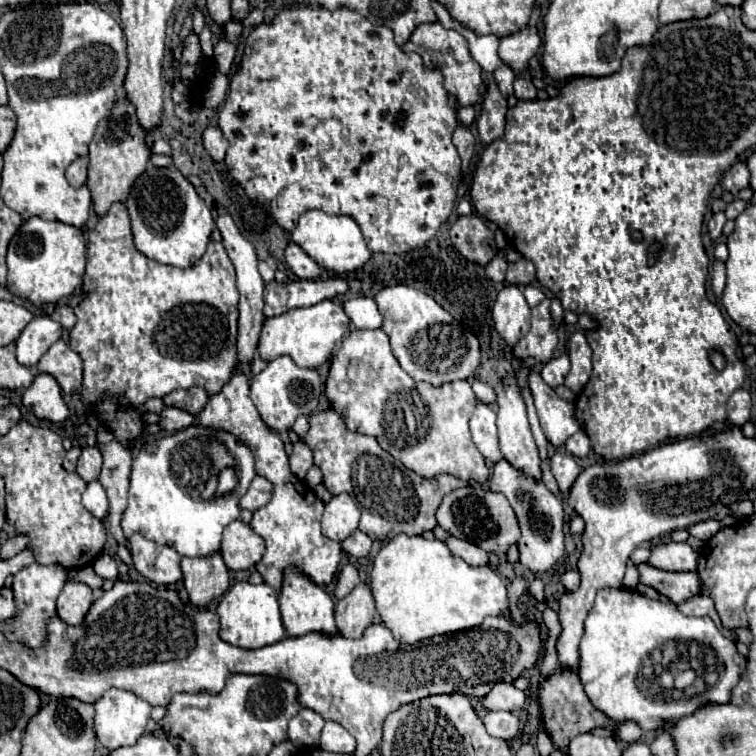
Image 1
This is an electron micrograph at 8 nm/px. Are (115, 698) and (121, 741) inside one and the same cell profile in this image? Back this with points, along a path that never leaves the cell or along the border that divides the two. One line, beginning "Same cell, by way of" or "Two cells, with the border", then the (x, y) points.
Same cell, by way of (121, 710), (120, 737)

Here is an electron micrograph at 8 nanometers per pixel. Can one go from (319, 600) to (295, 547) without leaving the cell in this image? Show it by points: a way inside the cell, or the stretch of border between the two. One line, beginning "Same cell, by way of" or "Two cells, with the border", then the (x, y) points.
Two cells, with the border (279, 594), (283, 586), (285, 571), (289, 567), (296, 567), (315, 585), (320, 585), (324, 588)

